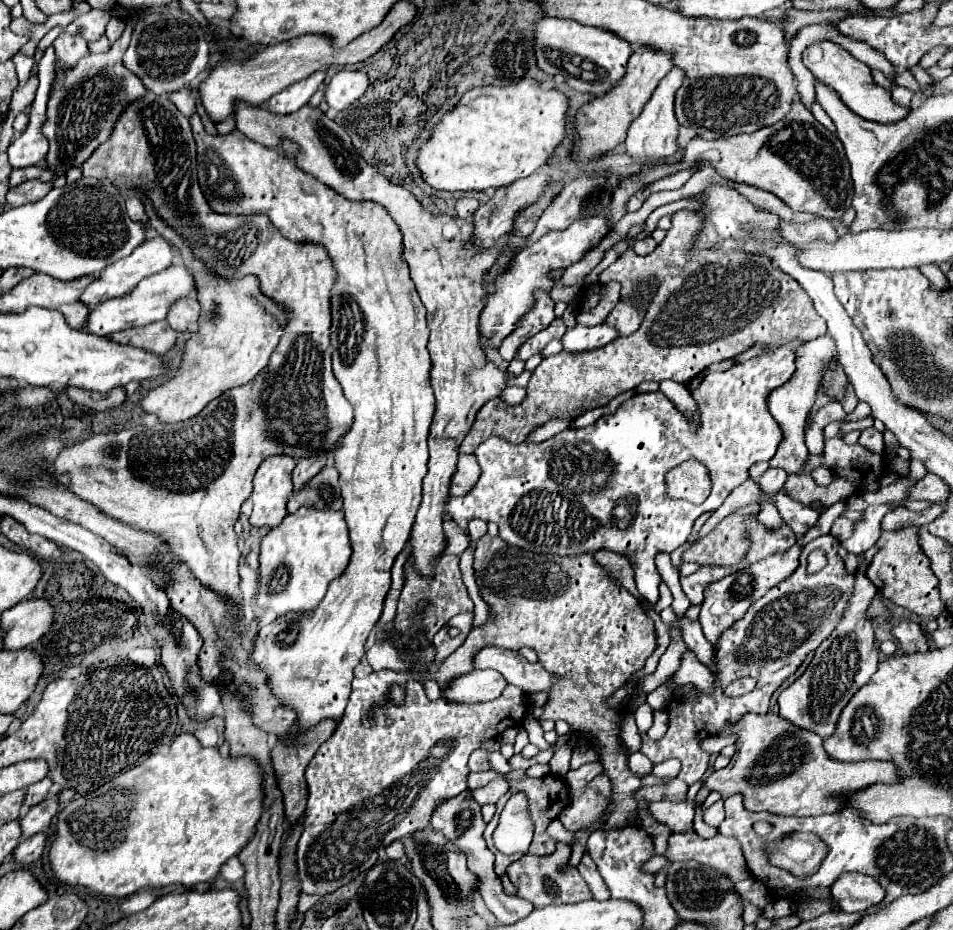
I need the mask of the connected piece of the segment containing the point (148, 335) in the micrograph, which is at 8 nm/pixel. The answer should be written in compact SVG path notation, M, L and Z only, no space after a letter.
M166 320L148 324L144 328L128 328L128 330L112 334L112 340L120 344L128 344L128 346L132 344L132 346L156 352L156 354L166 354L174 346L176 338L178 338L178 332L170 328Z

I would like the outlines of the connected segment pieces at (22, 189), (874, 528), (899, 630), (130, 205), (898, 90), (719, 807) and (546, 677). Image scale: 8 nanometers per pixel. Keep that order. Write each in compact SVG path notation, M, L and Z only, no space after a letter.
M26 180L26 182L10 188L6 200L8 200L8 206L16 208L16 206L24 206L24 204L30 204L30 202L36 202L36 200L44 198L50 190L52 190L52 182Z
M882 504L882 506L868 506L862 514L860 520L854 522L854 530L852 536L842 540L842 548L846 548L852 554L862 554L868 548L872 548L876 544L876 540L880 538L880 520L898 506L894 504Z
M900 622L892 632L898 638L898 646L904 654L914 654L914 652L926 654L930 650L926 636L916 622Z
M132 196L126 200L126 212L132 220L146 220L146 212L144 212L144 206L140 204L138 196Z
M894 86L892 90L892 100L898 104L898 106L908 106L910 108L910 102L912 102L912 92L904 86Z
M722 799L707 808L703 814L704 822L716 828L719 827L724 818L725 811Z
M496 646L482 648L476 654L474 664L476 668L498 670L508 680L508 684L522 688L526 694L538 694L538 692L550 694L554 686L554 676L546 672L539 662L530 663L514 650Z

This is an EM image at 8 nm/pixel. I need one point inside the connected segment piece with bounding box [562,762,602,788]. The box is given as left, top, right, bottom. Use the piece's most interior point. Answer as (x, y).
(575, 778)

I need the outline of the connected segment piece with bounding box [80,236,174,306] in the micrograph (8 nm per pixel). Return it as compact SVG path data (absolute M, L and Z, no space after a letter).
M158 236L158 238L154 238L154 240L148 240L148 242L140 244L140 246L132 252L132 256L128 256L126 260L118 260L116 264L110 264L110 266L86 288L86 292L82 294L80 300L84 300L84 304L92 304L92 306L94 306L94 304L100 304L100 302L104 302L104 300L108 300L108 298L124 296L124 294L132 292L132 288L136 288L136 284L138 284L140 280L144 280L144 278L148 278L148 276L152 276L152 274L158 274L158 272L162 272L164 268L168 268L168 266L172 264L172 260L174 260L174 248L172 248L170 242L166 242L162 236Z

